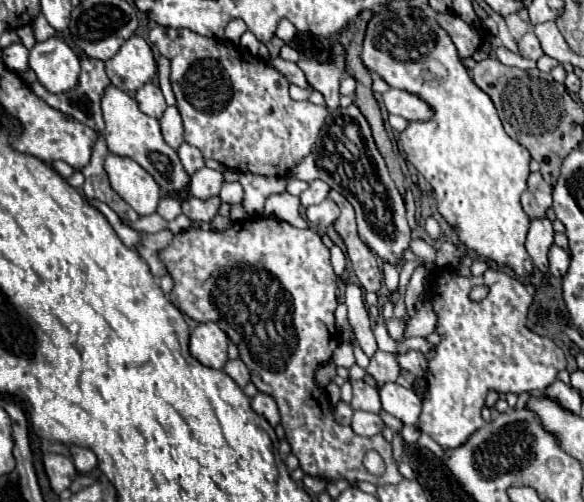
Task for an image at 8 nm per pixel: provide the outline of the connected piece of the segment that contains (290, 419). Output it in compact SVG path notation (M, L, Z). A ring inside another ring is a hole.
M267 216L235 222L223 232L187 230L175 234L173 244L161 252L161 260L165 262L175 282L169 296L171 302L179 304L179 310L197 323L215 322L237 344L239 356L247 364L251 382L257 386L257 390L275 398L287 440L293 448L293 454L299 458L305 474L325 480L367 480L375 486L401 482L403 476L397 470L393 452L389 454L391 446L383 438L383 434L363 438L357 436L351 428L337 424L331 414L331 404L325 390L315 384L317 366L329 362L335 348L339 346L333 316L337 308L337 276L329 262L329 248L323 244L321 236L315 230L301 230L291 226L289 222ZM369 450L377 450L383 456L387 464L387 472L383 476L373 476L365 470L363 454Z

